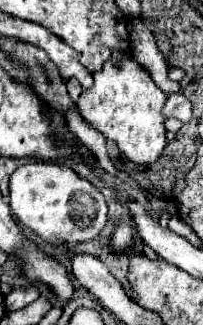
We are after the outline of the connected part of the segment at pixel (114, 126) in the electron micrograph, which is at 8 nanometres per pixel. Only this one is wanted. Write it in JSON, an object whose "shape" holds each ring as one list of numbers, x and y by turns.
{"shape":[[112,57,104,63,104,69,100,73,94,73,92,77,94,85,90,89,82,89,74,79,66,83,68,93,84,121,92,129,100,131,106,139,114,141,132,163,154,163,166,147,166,129,162,115,162,107,168,99,166,93,162,93,158,85,154,85,152,77,144,69,140,69,140,65,132,57,122,59,120,67]]}

